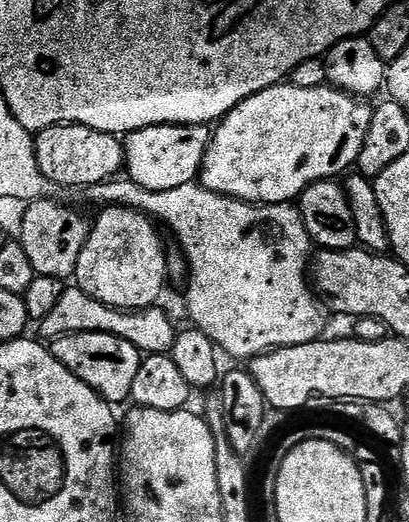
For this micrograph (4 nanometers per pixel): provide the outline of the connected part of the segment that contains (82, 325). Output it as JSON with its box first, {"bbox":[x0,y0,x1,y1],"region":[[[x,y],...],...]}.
{"bbox":[39,284,178,355],"region":[[[76,284],[66,285],[63,296],[55,303],[55,309],[39,323],[40,337],[45,340],[62,338],[68,334],[79,332],[103,332],[111,336],[119,336],[127,340],[127,344],[135,344],[142,355],[169,354],[173,349],[173,341],[178,331],[173,330],[173,322],[161,311],[161,308],[147,310],[113,310],[110,306],[99,304],[99,300],[89,298]]]}

